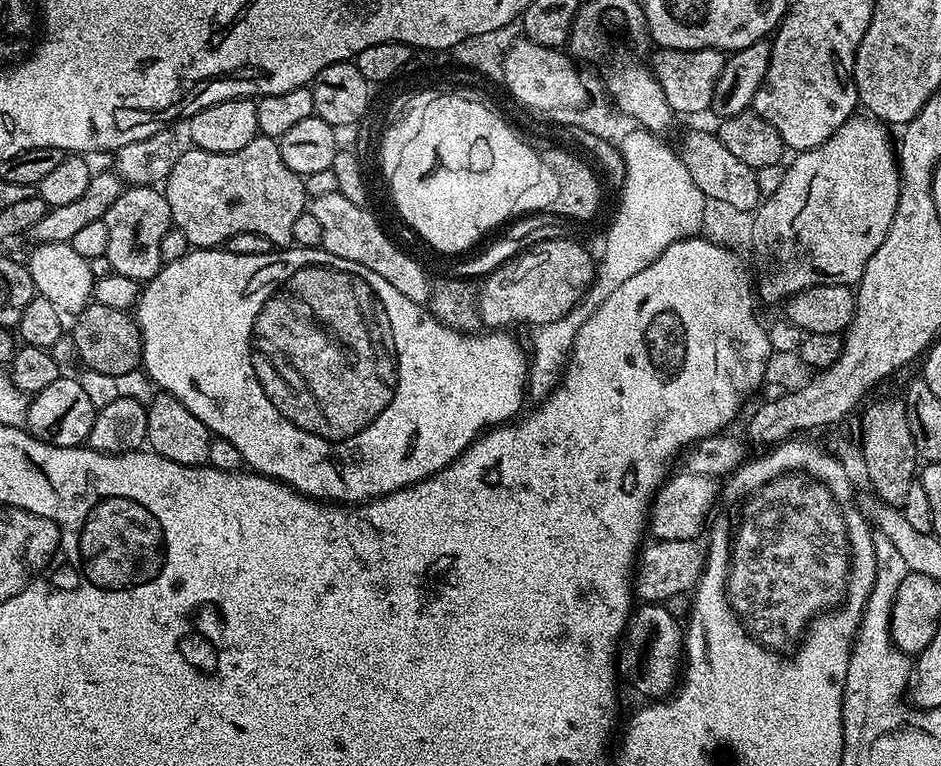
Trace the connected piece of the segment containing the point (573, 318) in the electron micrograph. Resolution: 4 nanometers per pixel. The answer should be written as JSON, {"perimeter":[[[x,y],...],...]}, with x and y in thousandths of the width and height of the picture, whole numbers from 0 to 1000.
{"perimeter":[[[672,164],[657,183],[657,192],[663,208],[665,227],[663,243],[657,251],[659,268],[655,272],[655,283],[642,308],[642,336],[637,336],[633,364],[625,376],[625,383],[606,405],[606,410],[593,415],[593,420],[573,424],[566,432],[570,435],[565,439],[559,500],[562,523],[578,522],[591,508],[595,492],[599,490],[604,466],[608,463],[610,441],[618,420],[623,420],[623,415],[627,415],[627,410],[631,410],[631,405],[635,405],[635,399],[640,399],[640,394],[644,394],[644,389],[648,389],[648,384],[652,384],[661,368],[674,363],[678,352],[687,352],[687,347],[701,336],[708,321],[716,321],[716,316],[722,313],[731,313],[741,307],[747,295],[750,257],[746,248],[742,248],[738,232],[733,232],[733,222],[717,192],[714,195],[706,180],[679,164]]]}

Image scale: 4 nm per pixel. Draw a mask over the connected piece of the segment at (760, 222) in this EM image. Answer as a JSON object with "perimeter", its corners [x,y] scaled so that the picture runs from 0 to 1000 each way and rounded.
{"perimeter":[[[908,149],[902,157],[895,159],[895,164],[891,164],[891,170],[886,170],[886,175],[882,175],[882,180],[878,185],[874,185],[867,193],[849,200],[845,205],[846,210],[842,215],[838,213],[834,218],[833,231],[831,232],[831,239],[827,243],[827,248],[823,248],[823,253],[811,257],[808,270],[801,278],[800,316],[798,321],[798,328],[800,330],[803,329],[804,356],[802,355],[801,371],[806,377],[807,390],[811,396],[813,392],[816,397],[827,396],[826,398],[828,398],[830,394],[836,393],[837,388],[845,381],[851,381],[861,373],[874,373],[875,371],[899,371],[905,373],[914,367],[916,358],[920,352],[920,342],[925,342],[925,337],[929,337],[929,326],[933,326],[933,321],[937,321],[937,311],[942,311],[942,300],[946,300],[946,290],[950,290],[950,279],[956,257],[954,198],[950,192],[949,179],[947,183],[943,171],[945,172],[945,168],[936,158],[923,154],[918,149]]]}

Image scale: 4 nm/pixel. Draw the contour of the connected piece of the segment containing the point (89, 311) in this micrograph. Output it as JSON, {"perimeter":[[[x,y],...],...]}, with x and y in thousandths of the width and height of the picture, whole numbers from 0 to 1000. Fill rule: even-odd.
{"perimeter":[[[101,394],[80,409],[74,423],[74,437],[83,452],[85,475],[90,482],[108,488],[138,488],[150,479],[153,458],[149,427],[136,407],[121,405]]]}

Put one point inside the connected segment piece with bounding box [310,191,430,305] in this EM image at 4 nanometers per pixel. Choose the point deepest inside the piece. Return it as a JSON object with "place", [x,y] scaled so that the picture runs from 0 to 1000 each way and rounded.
{"place":[370,300]}

